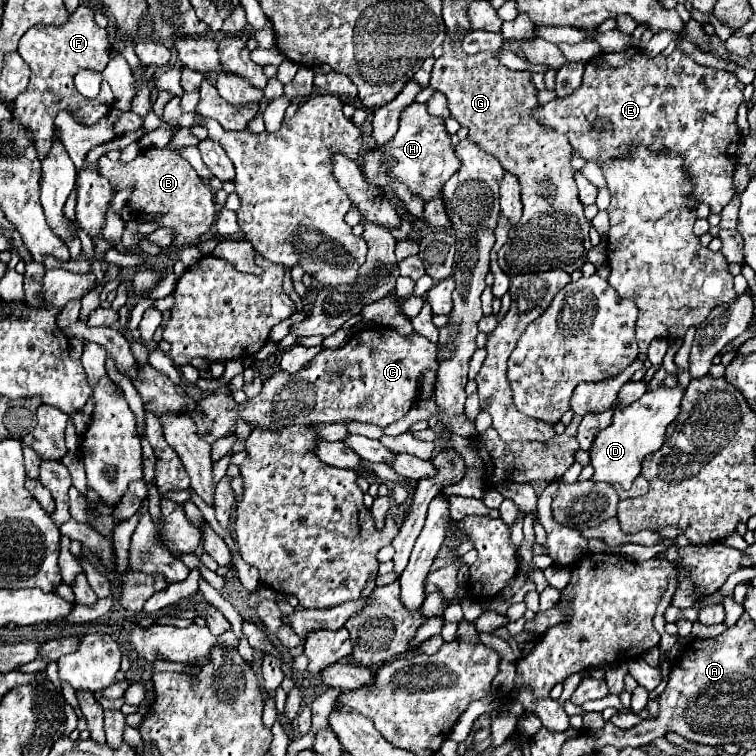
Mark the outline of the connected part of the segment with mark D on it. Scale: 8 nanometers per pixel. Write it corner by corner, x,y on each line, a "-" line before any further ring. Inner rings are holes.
657,387
653,391
647,391
639,401
631,403
629,407
615,409
613,423
597,433
597,439
593,441
593,447
589,451
591,467
595,469
591,481
607,481
611,485
619,483
623,489
629,489
635,477
641,473
643,459
661,449
665,441
665,429
679,413
681,397
681,387

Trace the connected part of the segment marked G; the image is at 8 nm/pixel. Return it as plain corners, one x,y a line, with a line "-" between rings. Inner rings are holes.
449,39
443,43
445,53
435,61
431,73
431,87
441,91
449,99
451,115
461,123
461,127
469,129
467,139
477,143
483,151
497,155
499,163
505,171
513,173
521,183
521,201
523,201
523,217
521,221
511,227
507,243
499,249
499,265
509,275
515,277
519,273
531,271
551,271
563,269
573,273
581,269
587,261
587,253
591,251
589,229
591,223
583,215
583,203
577,199
577,183
575,183
575,169
571,167
571,145
565,135
555,131
545,131
535,119
531,119
529,111
539,101
535,97
535,87
531,83
529,71
511,71
497,61
497,51
487,51
479,55
465,55
461,47
451,47

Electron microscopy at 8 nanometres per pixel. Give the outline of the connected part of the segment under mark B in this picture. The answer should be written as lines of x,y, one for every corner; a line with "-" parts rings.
141,149
139,155
129,163
111,161
107,155
103,155
99,159
99,169
115,191
133,189
127,203
133,207
133,211
137,211
139,219
151,217
149,221
157,223
161,229
175,231
175,237
167,247
171,257
175,257
183,247
195,245
217,219
213,189
195,173
195,169
179,155
177,149

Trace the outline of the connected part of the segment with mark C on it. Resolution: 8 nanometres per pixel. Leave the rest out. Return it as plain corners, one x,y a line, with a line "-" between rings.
375,327
365,329
361,333
355,333
343,347
339,349
323,349
311,365
303,367
299,373
289,375
283,371
277,371
263,383
263,391
247,399
245,403
229,401
227,391
215,391
209,397
199,401
199,407
205,409
205,417
197,417
197,433
207,443
213,443
219,437
227,437
235,433
237,419
245,419
251,427
261,429
279,429
285,425
313,425
313,423
347,423
347,421
359,421
359,423
375,423
379,427
385,427
401,417
413,407
413,403
419,399
419,377
425,371
437,371
437,345
413,331
409,337
399,335
391,327

